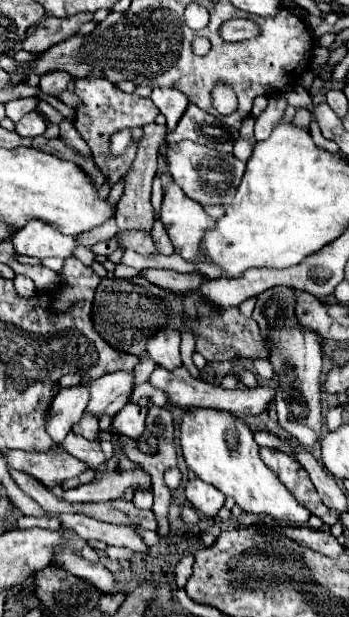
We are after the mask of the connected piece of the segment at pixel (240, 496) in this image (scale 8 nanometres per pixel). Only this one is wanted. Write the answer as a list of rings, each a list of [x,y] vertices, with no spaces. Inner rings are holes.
[[[187,409],[187,413],[181,419],[181,449],[183,449],[187,467],[199,479],[217,487],[225,497],[233,497],[235,503],[243,511],[257,513],[257,515],[269,515],[277,521],[285,521],[285,523],[293,523],[293,525],[305,525],[307,519],[311,517],[309,509],[301,507],[301,503],[297,503],[297,499],[293,499],[293,495],[289,495],[289,491],[285,491],[285,485],[277,479],[277,475],[273,475],[273,471],[261,461],[259,445],[255,443],[251,429],[245,425],[245,421],[235,417],[233,413],[225,413],[225,411],[217,411],[217,409]]]

